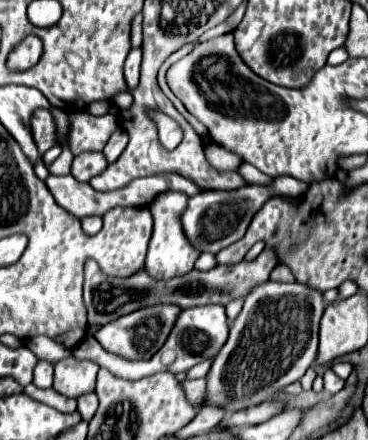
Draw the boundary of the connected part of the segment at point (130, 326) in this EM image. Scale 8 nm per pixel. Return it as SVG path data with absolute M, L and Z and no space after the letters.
M156 304L156 306L140 308L136 312L130 312L130 314L124 314L120 318L112 320L112 324L104 324L96 332L96 340L108 352L120 354L120 356L130 358L130 360L146 360L162 348L168 334L172 332L170 328L174 328L176 316L180 316L180 312L182 312L182 308L178 304Z

